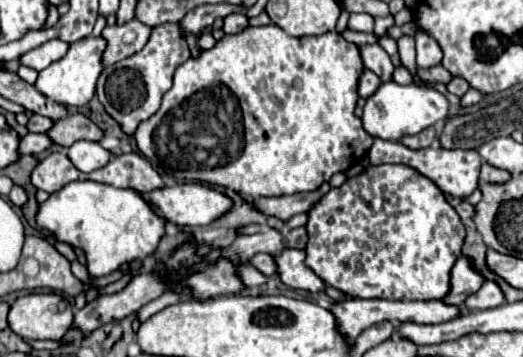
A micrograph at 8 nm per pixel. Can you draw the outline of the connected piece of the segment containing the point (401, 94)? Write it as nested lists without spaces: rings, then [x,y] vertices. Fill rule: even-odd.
[[[395,81],[381,83],[377,93],[373,93],[363,107],[363,127],[371,137],[399,141],[405,135],[415,135],[429,125],[435,125],[441,119],[447,119],[449,103],[447,99],[427,85],[399,85]]]

